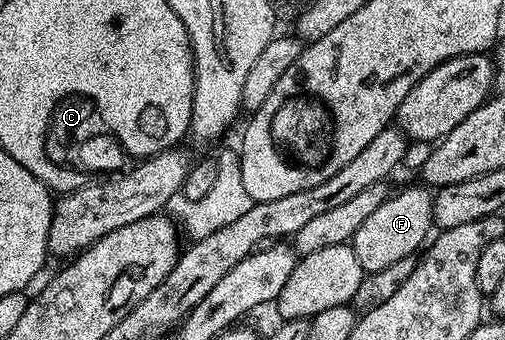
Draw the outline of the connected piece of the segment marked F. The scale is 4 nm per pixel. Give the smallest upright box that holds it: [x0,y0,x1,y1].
[352,185,434,274]

